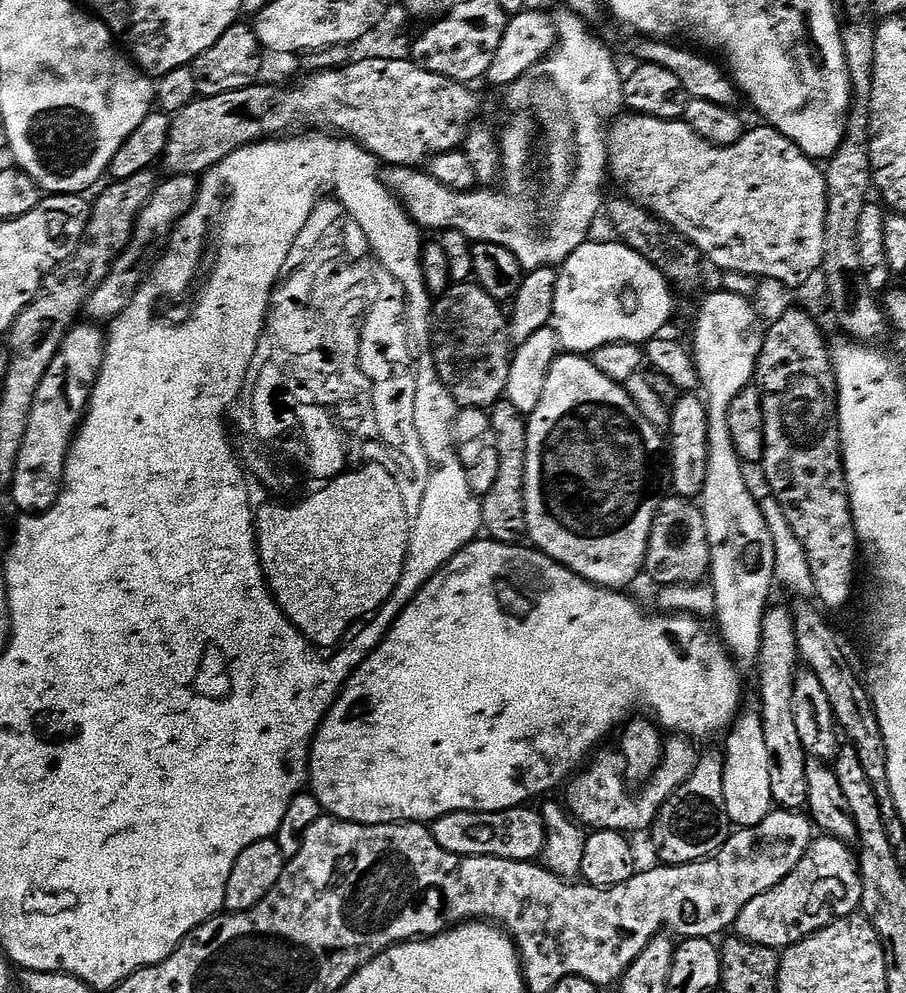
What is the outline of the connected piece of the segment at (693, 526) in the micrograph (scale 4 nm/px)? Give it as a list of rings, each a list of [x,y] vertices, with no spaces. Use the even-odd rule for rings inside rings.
[[[668,496],[660,504],[656,517],[652,520],[652,533],[648,536],[648,549],[644,552],[644,564],[649,577],[660,584],[684,582],[687,576],[702,577],[709,571],[709,556],[703,520],[700,510],[690,499]]]

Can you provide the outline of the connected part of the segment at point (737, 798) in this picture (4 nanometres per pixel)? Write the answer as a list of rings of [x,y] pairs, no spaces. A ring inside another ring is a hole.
[[[752,710],[743,716],[735,717],[736,725],[730,728],[727,736],[732,744],[726,740],[722,744],[722,812],[728,815],[728,820],[737,829],[754,827],[763,823],[769,816],[768,811],[774,807],[771,792],[771,778],[769,776],[770,757],[763,746],[762,724],[759,711]]]

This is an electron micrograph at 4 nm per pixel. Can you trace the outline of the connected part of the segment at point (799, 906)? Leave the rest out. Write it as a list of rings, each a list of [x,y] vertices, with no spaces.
[[[824,834],[820,838],[808,844],[797,864],[776,885],[747,897],[739,905],[734,916],[734,932],[741,940],[783,950],[821,927],[827,908],[842,903],[851,892],[852,895],[859,893],[862,879],[856,873],[856,864],[849,851],[851,849],[830,835]]]

